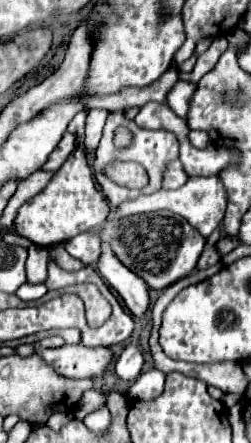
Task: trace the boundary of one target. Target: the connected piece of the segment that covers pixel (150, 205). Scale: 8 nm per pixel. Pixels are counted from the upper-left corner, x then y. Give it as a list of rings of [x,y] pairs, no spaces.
[[[191,177],[183,187],[173,189],[173,191],[165,191],[159,189],[151,195],[141,195],[139,199],[133,201],[125,201],[117,207],[115,217],[127,217],[127,215],[135,215],[135,213],[151,213],[151,211],[159,211],[159,209],[169,209],[181,217],[185,217],[203,237],[209,237],[219,223],[225,217],[225,209],[227,209],[227,195],[223,191],[223,185],[219,183],[219,177]]]

